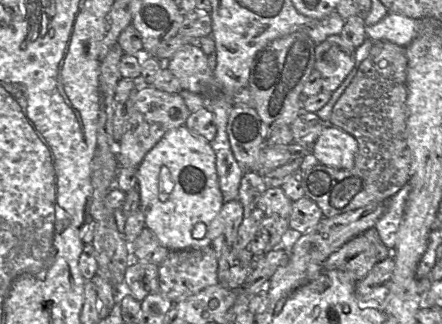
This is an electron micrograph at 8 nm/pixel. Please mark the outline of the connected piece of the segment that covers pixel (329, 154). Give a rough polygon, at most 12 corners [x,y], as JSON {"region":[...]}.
{"region":[[328,124],[311,146],[319,164],[351,169],[358,143]]}

